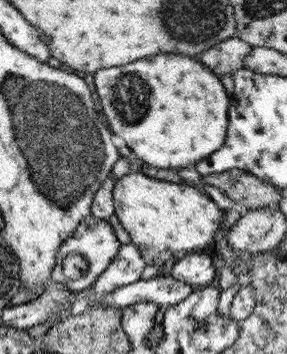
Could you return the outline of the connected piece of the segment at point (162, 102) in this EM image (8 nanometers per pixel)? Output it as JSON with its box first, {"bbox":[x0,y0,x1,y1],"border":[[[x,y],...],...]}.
{"bbox":[89,53,229,172],"border":[[[160,53],[154,57],[138,59],[128,65],[96,70],[89,77],[111,133],[114,137],[120,137],[138,159],[150,165],[146,165],[149,172],[155,169],[190,168],[222,147],[229,123],[229,97],[218,76],[206,66],[200,65],[196,59]]]}

